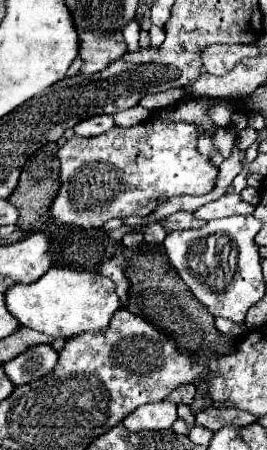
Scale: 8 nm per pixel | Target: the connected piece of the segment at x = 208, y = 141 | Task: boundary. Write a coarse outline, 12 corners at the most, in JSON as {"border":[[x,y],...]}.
{"border":[[213,134],[199,138],[197,150],[207,158],[219,152],[213,148]]}

